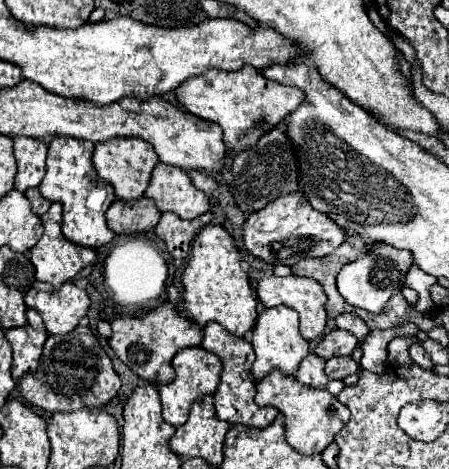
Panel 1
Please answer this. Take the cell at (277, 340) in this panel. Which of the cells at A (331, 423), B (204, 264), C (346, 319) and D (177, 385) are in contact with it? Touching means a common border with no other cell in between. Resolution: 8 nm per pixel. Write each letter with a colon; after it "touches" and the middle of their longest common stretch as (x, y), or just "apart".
A: touches (276, 369)
B: touches (255, 321)
C: apart
D: apart

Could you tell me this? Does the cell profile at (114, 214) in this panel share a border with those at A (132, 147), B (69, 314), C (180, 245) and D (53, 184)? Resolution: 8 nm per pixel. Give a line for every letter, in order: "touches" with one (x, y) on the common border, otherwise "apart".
A: touches (129, 200)
B: apart
C: touches (157, 221)
D: touches (106, 220)

